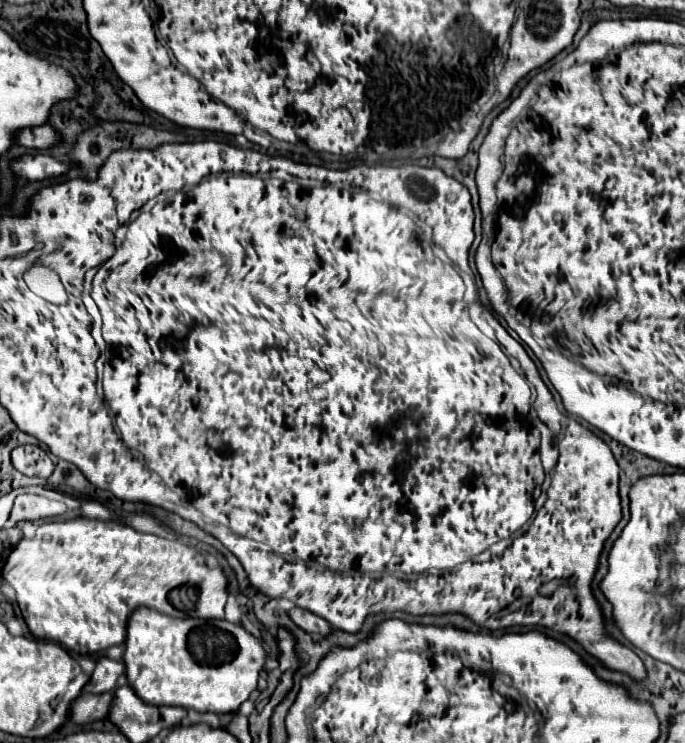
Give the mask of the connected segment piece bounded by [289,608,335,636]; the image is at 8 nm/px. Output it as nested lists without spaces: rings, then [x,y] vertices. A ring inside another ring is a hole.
[[[293,608],[289,614],[293,616],[295,624],[297,624],[297,626],[301,626],[301,628],[305,628],[309,634],[321,634],[321,636],[327,636],[329,632],[333,632],[333,630],[335,630],[327,620],[323,620],[323,618],[315,616],[315,614],[307,612],[307,610]]]

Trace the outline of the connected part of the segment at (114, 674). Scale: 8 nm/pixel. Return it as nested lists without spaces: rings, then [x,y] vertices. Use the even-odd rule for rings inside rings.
[[[101,658],[91,674],[89,684],[85,686],[87,694],[103,694],[109,692],[117,686],[117,678],[125,672],[125,664],[111,660],[111,658]]]

